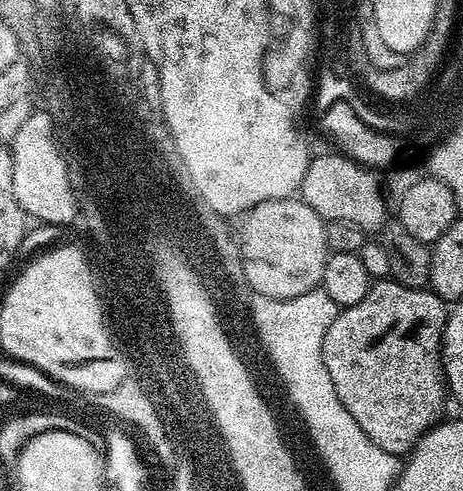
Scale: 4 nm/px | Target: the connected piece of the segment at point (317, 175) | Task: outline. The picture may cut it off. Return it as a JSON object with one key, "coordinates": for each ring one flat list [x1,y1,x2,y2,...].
{"coordinates":[[342,153,316,154,305,169,298,194,324,221,345,221,357,225,365,233,378,232,387,223,387,203,379,188,379,179,370,167,362,167]]}

